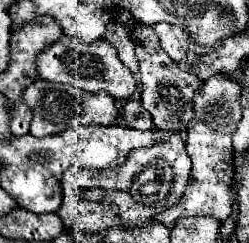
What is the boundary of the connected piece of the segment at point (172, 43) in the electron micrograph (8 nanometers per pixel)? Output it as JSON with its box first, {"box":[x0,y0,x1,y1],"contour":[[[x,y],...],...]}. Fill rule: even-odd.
{"box":[153,24,189,62],"contour":[[[155,24],[153,26],[157,38],[161,40],[161,48],[167,52],[167,56],[173,62],[181,62],[187,56],[189,50],[189,36],[181,36],[181,30],[177,26],[165,26],[165,24]]]}

